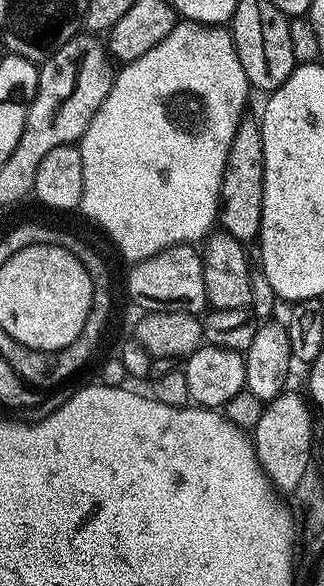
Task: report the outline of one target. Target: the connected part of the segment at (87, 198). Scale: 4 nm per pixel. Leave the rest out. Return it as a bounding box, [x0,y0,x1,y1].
[80,20,252,263]

